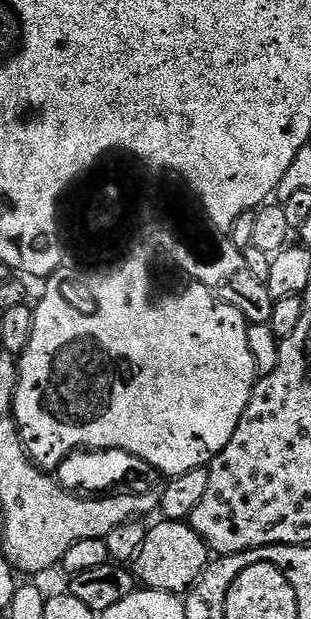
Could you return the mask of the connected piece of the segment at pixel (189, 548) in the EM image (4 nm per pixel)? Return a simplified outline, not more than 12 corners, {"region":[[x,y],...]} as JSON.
{"region":[[186,521],[146,531],[132,572],[147,589],[182,595],[212,560]]}

